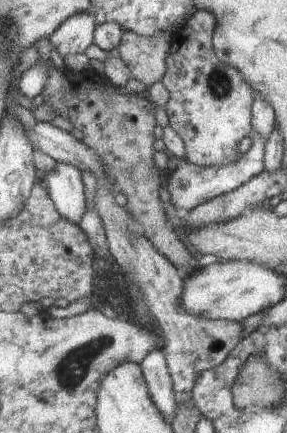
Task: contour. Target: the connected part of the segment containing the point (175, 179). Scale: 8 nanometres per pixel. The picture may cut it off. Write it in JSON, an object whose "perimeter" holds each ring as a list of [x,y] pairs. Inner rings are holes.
{"perimeter":[[[254,134],[251,138],[250,149],[243,153],[235,164],[229,164],[229,166],[204,167],[188,163],[186,160],[177,161],[177,167],[168,180],[166,198],[170,200],[175,209],[190,211],[207,201],[241,188],[242,184],[247,184],[249,180],[259,176],[265,170],[266,144],[261,136],[257,137]]]}

